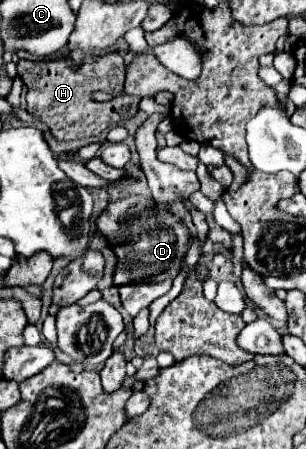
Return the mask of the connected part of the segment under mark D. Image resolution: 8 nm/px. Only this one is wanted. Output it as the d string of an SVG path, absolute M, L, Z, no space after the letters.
M127 195L111 201L95 219L95 233L103 235L107 245L117 255L113 273L113 283L117 287L127 283L143 283L159 273L167 273L175 279L187 255L189 241L193 239L181 217L167 209L159 209L159 205L147 195Z

